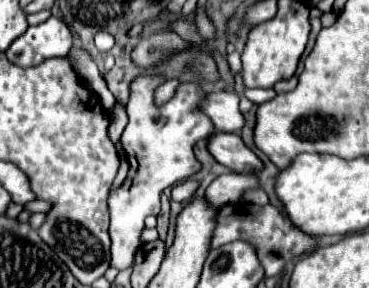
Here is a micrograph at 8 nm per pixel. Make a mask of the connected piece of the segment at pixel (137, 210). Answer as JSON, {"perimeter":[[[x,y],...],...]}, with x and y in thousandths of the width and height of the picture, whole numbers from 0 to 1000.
{"perimeter":[[[374,264],[352,292],[352,347],[341,361],[347,438],[331,458],[331,507],[341,556],[352,569],[341,625],[298,660],[293,722],[298,722],[298,806],[304,806],[304,924],[320,938],[347,931],[363,910],[363,882],[379,854],[379,813],[390,799],[390,764],[407,743],[434,736],[434,674],[444,653],[472,646],[488,625],[504,625],[515,604],[542,590],[537,556],[526,549],[526,500],[564,472],[575,417],[542,389],[542,347],[558,319],[537,285],[499,292],[477,326],[439,368],[423,368],[417,326],[423,306],[444,292],[444,264]]]}

